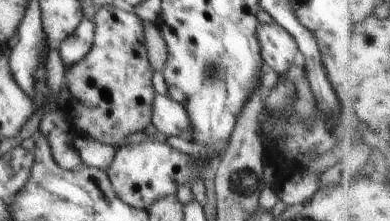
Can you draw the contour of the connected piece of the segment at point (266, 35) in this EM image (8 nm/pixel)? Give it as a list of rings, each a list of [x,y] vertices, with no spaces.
[[[276,22],[260,23],[257,27],[257,38],[265,68],[284,75],[293,65],[294,55],[298,51],[294,38]]]

